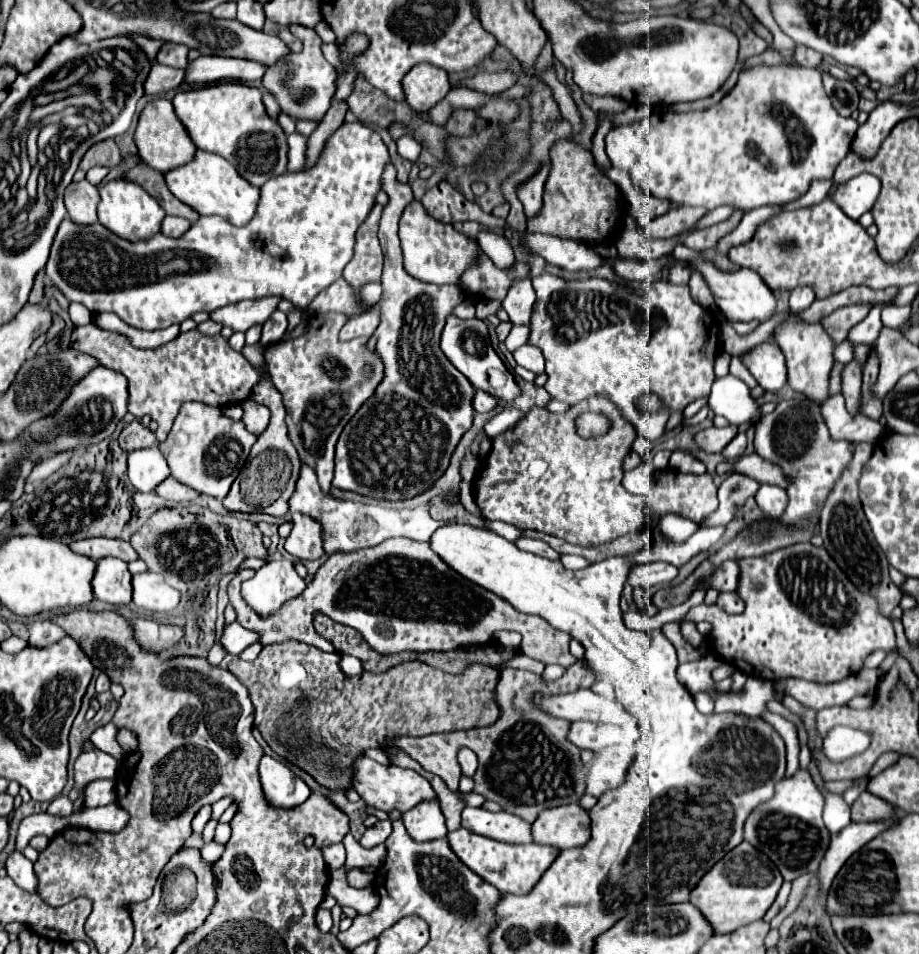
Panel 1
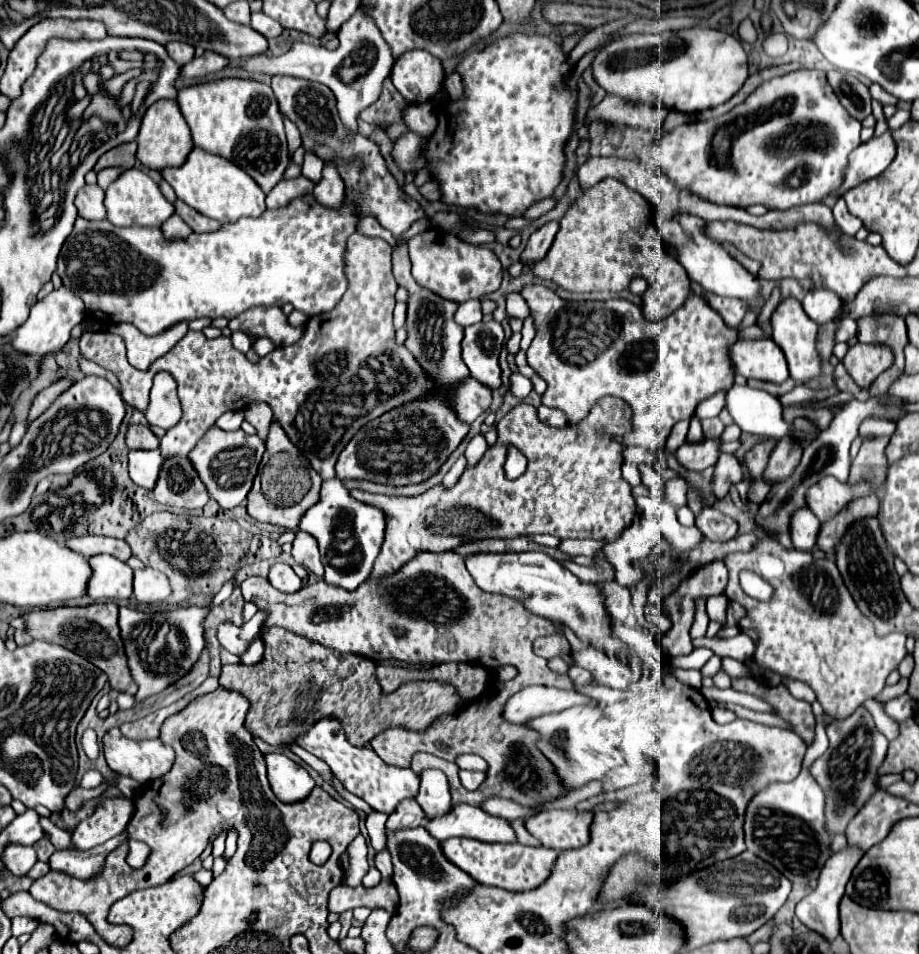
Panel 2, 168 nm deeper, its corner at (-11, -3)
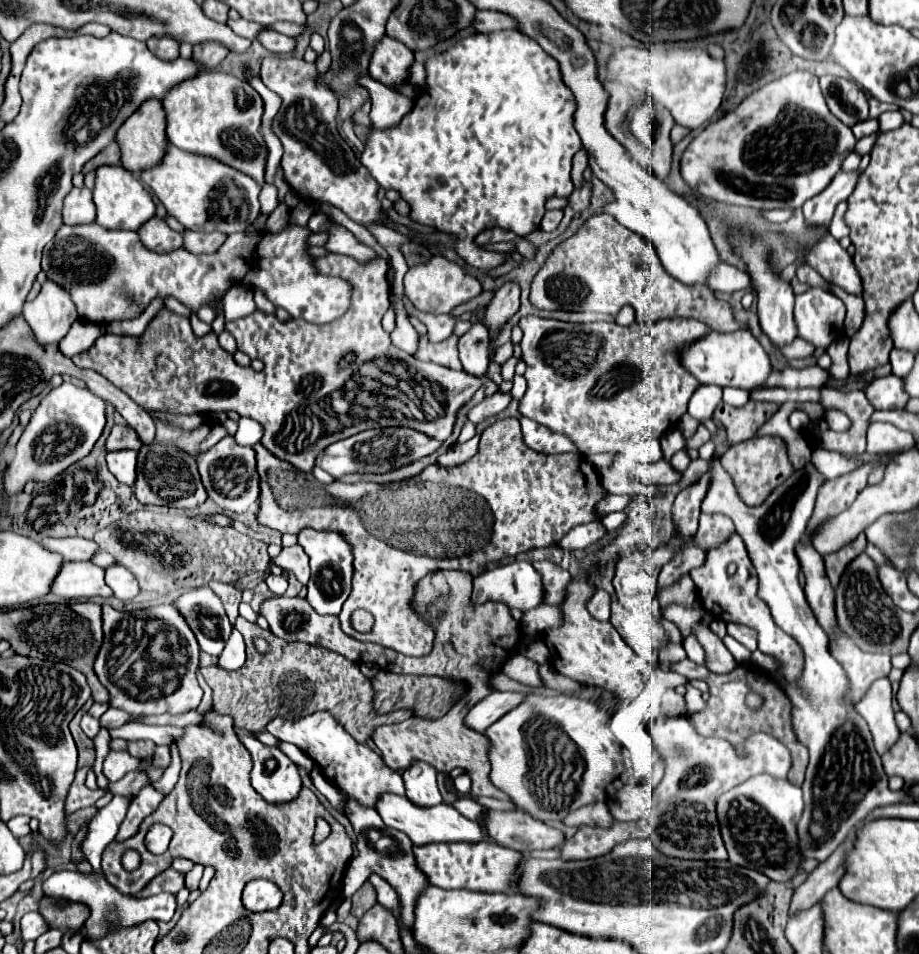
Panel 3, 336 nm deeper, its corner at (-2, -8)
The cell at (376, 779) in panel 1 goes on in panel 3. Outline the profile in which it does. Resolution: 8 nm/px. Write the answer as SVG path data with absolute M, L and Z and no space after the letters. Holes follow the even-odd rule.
M316 712L300 720L284 720L276 718L266 728L272 736L276 736L282 742L290 742L298 746L308 758L314 760L314 764L320 768L320 772L342 792L346 792L352 800L366 808L374 808L376 802L382 798L382 794L398 794L404 796L404 784L402 776L394 770L390 770L382 758L372 752L366 744L358 744L352 740L352 736L328 714L328 712Z

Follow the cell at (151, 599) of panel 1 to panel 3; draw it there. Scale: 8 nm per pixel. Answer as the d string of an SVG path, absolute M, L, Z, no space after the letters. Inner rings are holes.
M110 566L106 568L106 582L110 582L110 588L114 590L114 596L122 602L128 602L140 594L138 580L124 568L124 566Z

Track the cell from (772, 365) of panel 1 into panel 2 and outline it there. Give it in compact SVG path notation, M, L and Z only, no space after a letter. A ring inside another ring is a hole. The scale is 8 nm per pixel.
M769 337L739 339L731 345L731 349L727 349L727 353L731 355L735 373L743 375L745 379L783 383L789 377L785 355Z

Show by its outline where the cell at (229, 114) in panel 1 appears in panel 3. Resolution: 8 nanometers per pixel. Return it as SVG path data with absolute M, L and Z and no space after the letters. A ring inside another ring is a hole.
M218 70L200 72L174 86L164 96L162 104L168 114L168 140L174 146L192 154L216 158L264 186L264 170L268 158L268 148L260 134L264 102L248 82Z

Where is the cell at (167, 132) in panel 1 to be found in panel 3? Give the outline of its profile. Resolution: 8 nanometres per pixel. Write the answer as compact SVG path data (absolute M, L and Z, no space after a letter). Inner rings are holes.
M146 100L118 130L116 142L122 150L122 166L126 166L130 172L140 174L148 168L154 168L162 162L162 158L166 156L166 148L168 148L168 136L166 136L166 112L162 102L158 100Z

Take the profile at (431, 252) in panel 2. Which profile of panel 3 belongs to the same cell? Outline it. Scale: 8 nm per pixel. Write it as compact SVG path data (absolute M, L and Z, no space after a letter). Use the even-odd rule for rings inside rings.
M432 256L428 262L410 266L410 270L404 276L404 288L410 298L410 302L422 310L432 314L448 314L456 306L470 302L472 298L482 294L482 284L476 276L468 274L460 264L444 258L444 256Z

